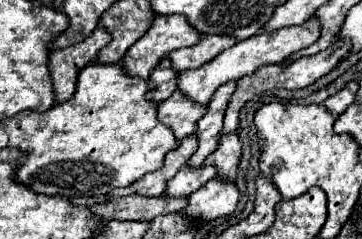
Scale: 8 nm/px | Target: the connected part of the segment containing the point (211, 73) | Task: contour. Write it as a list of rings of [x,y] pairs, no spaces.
[[[314,18],[306,20],[306,24],[302,24],[302,26],[280,28],[276,32],[260,32],[260,34],[248,38],[248,40],[236,42],[232,48],[224,50],[222,54],[218,54],[208,64],[200,66],[196,70],[186,70],[186,72],[178,74],[176,88],[186,98],[190,98],[190,100],[194,100],[198,104],[208,104],[218,86],[222,86],[222,84],[226,84],[230,80],[240,80],[244,76],[250,76],[262,66],[280,64],[280,62],[286,60],[286,56],[290,56],[290,52],[298,52],[298,48],[306,48],[306,44],[312,44],[314,40],[318,40],[318,24],[314,24]]]

